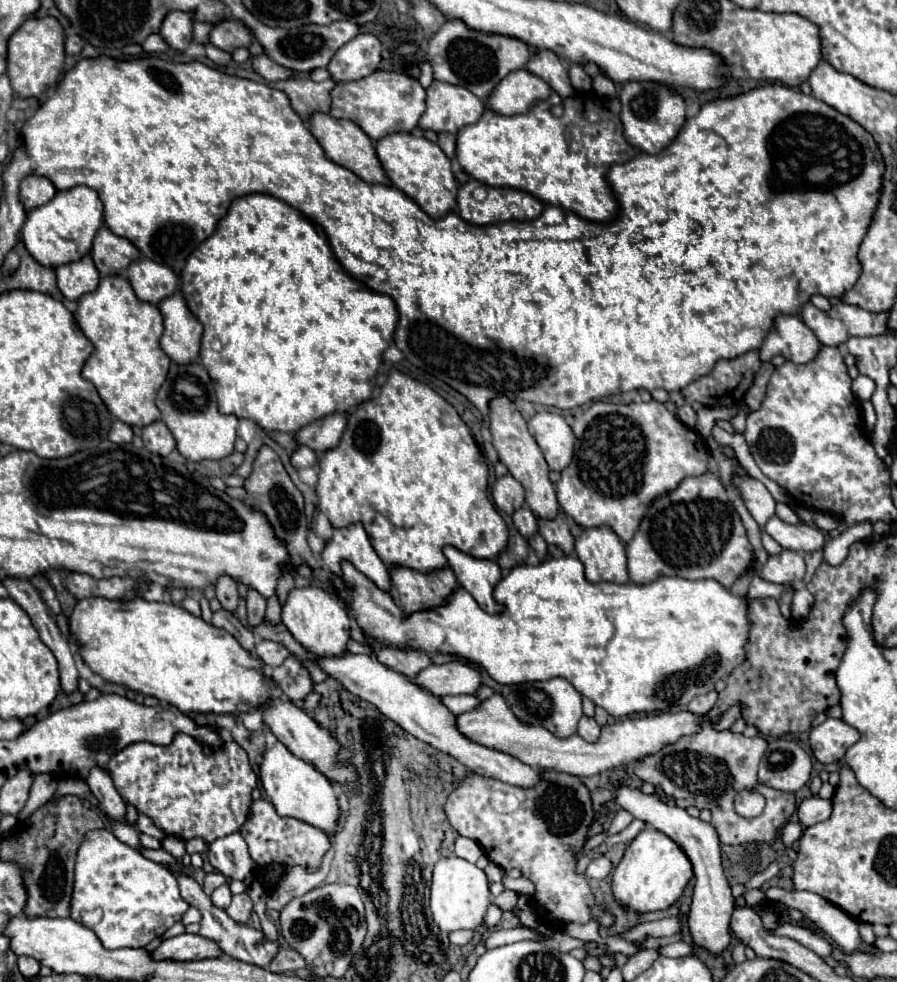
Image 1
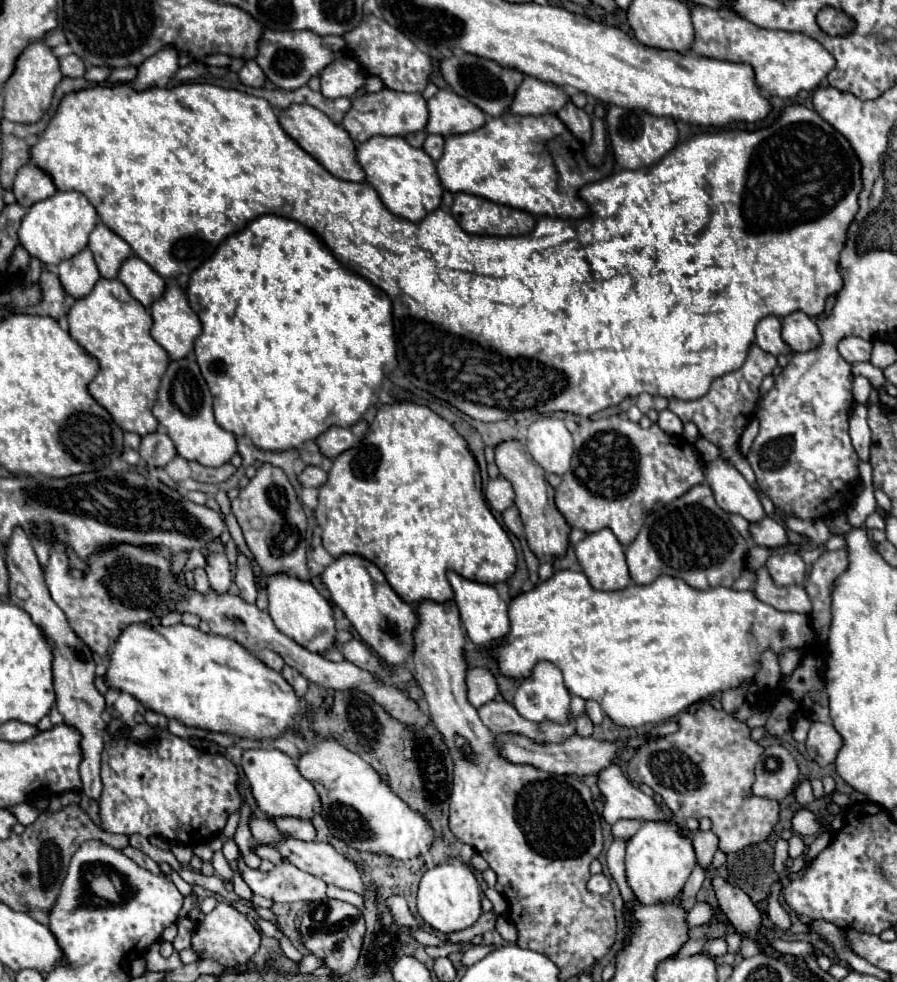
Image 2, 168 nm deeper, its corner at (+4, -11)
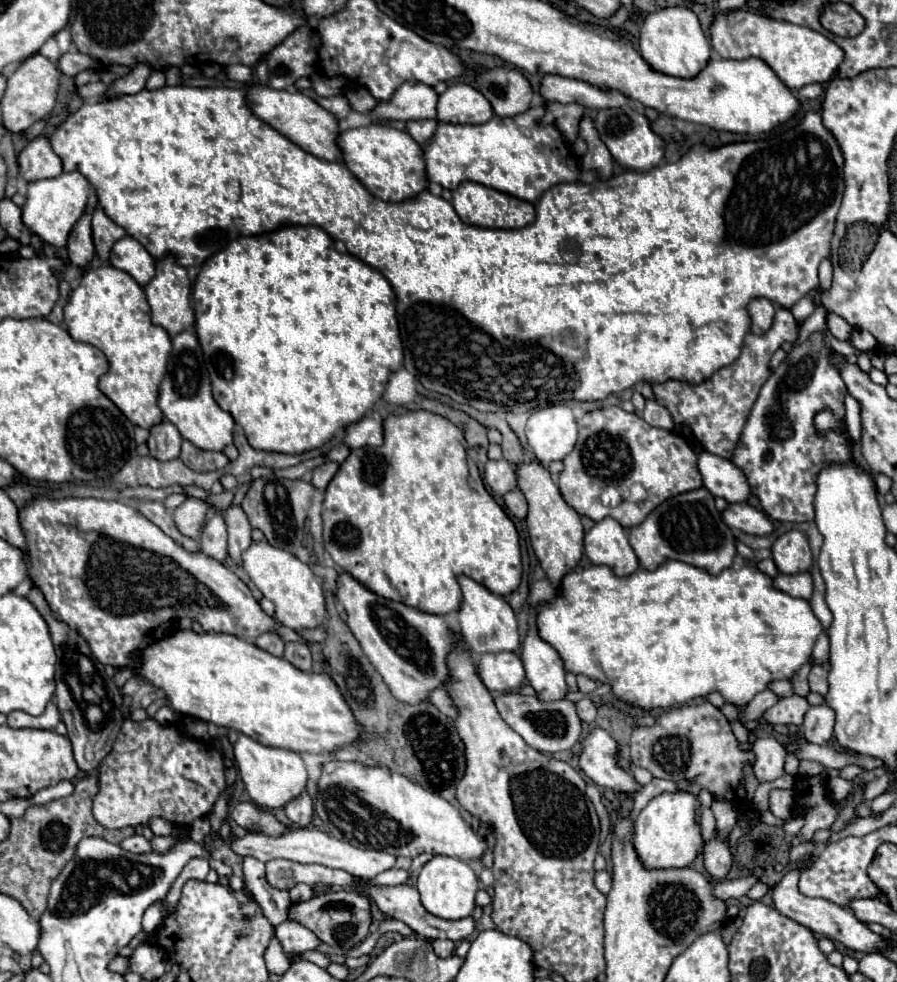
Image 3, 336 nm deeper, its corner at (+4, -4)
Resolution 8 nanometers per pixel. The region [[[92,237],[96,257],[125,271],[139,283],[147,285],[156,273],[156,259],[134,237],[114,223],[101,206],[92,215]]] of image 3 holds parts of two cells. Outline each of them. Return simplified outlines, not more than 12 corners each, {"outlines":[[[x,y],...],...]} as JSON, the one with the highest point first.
{"outlines":[[[101,206],[92,215],[96,257],[107,263],[115,241],[126,232]],[[130,235],[115,241],[107,263],[141,286],[156,273],[156,259]]]}

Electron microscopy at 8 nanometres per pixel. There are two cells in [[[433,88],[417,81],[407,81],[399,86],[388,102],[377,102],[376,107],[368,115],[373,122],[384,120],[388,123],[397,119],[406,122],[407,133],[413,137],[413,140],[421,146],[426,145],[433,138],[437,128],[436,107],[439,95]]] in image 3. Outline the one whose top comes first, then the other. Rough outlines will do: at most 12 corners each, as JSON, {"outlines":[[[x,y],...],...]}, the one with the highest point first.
{"outlines":[[[417,81],[399,86],[368,115],[387,123],[436,119],[439,95]],[[436,119],[406,122],[407,133],[419,145],[433,138]]]}

